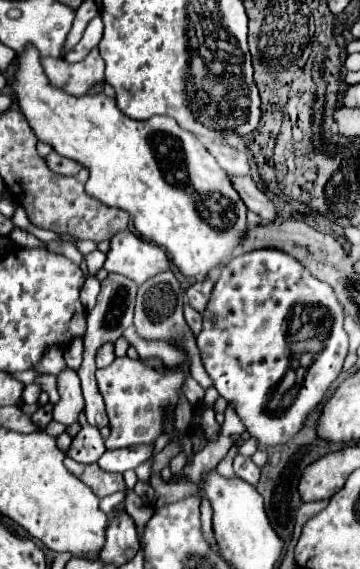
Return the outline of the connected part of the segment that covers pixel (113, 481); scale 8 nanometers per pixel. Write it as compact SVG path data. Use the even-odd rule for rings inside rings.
M65 458L63 462L65 462L67 470L71 474L75 474L81 482L85 482L99 498L105 498L117 490L125 490L123 474L111 474L111 472L99 470L97 464L81 464L71 458Z

